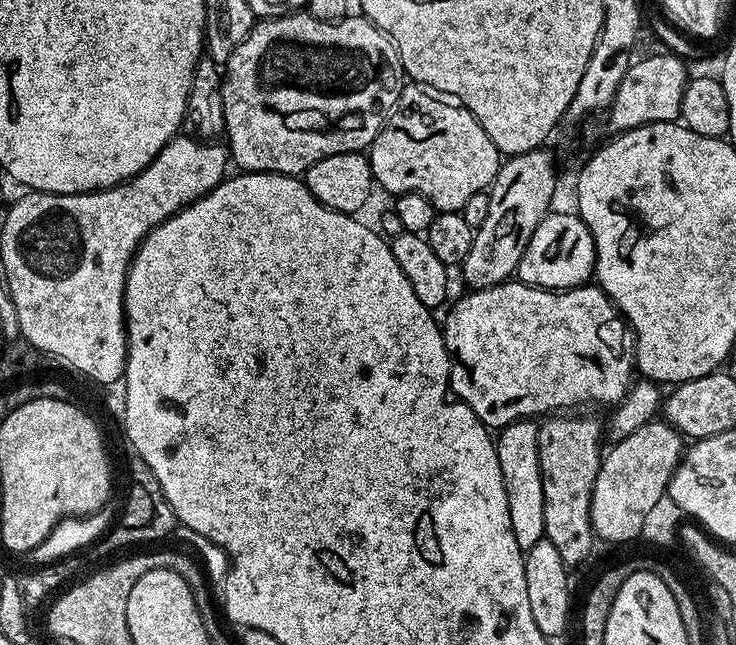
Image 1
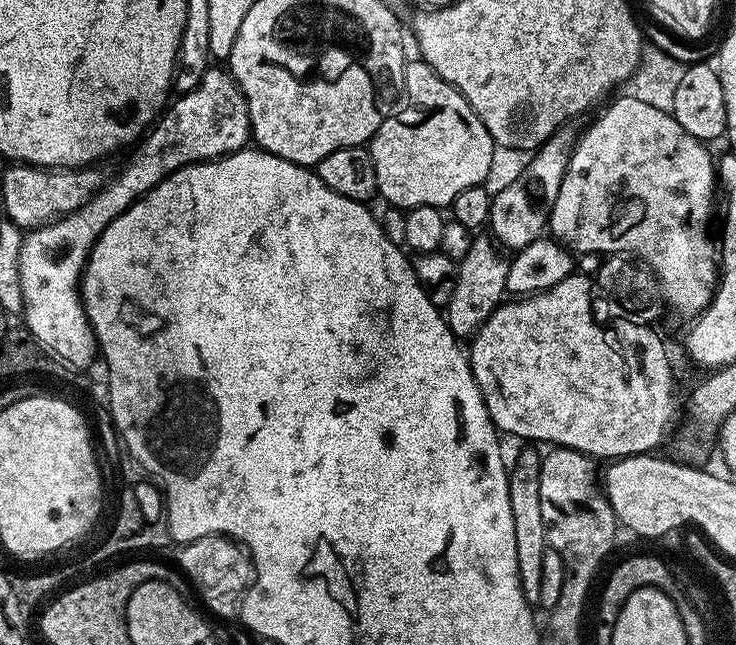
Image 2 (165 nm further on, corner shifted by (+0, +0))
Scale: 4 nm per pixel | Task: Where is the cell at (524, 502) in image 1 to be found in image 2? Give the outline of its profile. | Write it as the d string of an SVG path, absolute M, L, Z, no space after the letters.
M524 446L516 456L516 461L511 461L508 474L508 493L510 494L510 510L514 514L514 546L518 546L518 582L522 594L532 606L539 605L542 594L542 558L549 551L546 538L546 526L542 526L542 498L540 497L540 461L541 453L535 452L535 447Z

